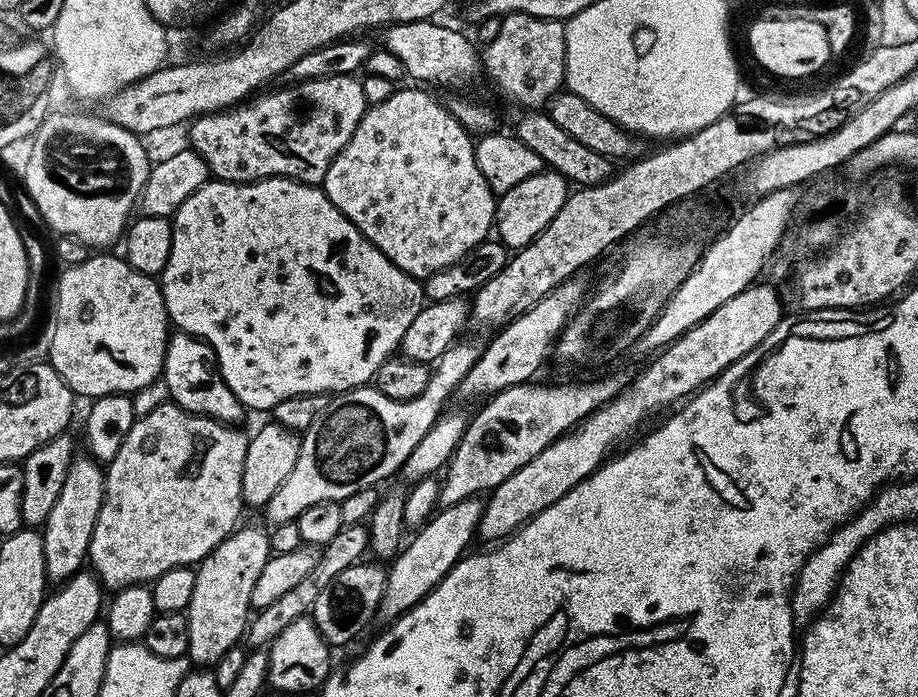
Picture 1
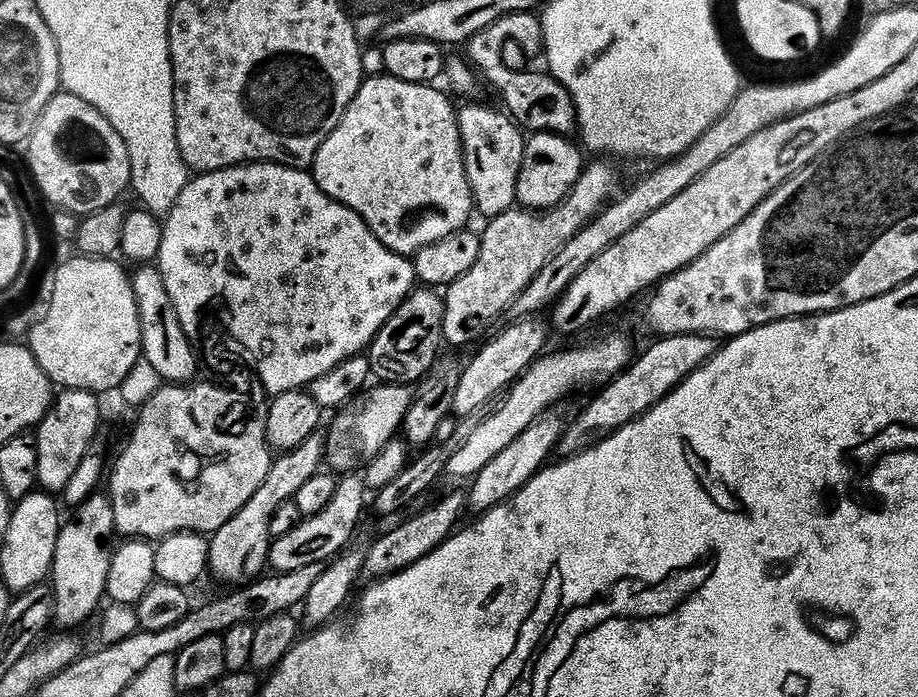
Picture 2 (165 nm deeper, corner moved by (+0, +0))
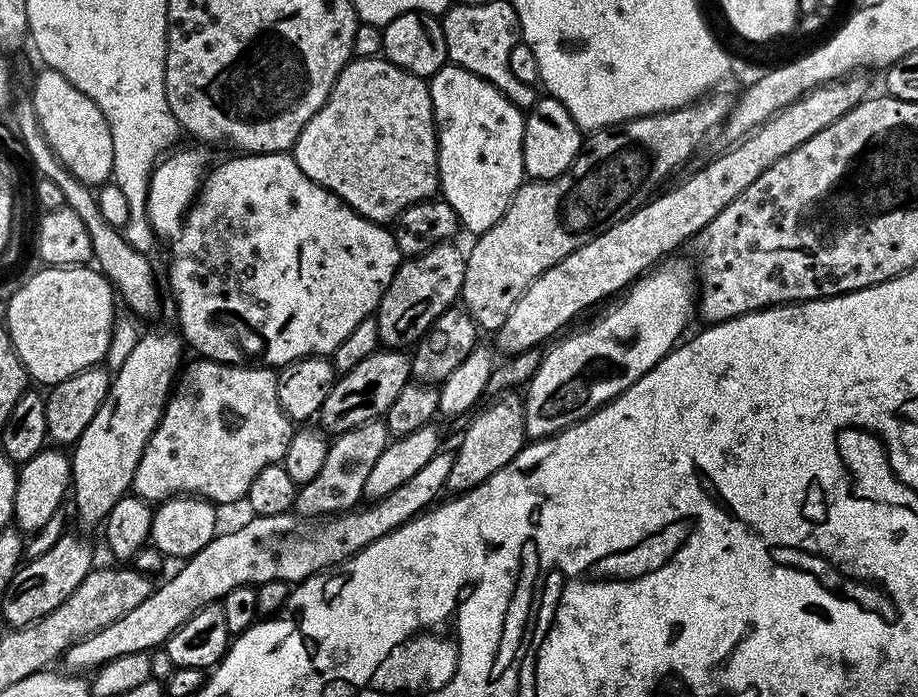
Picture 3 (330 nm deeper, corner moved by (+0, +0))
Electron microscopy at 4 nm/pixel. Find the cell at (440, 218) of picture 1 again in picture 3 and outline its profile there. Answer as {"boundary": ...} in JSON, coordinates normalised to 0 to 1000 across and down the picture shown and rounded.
{"boundary":[[[404,80],[398,86],[391,83],[380,86],[379,93],[368,106],[368,112],[362,125],[362,133],[355,141],[351,158],[346,158],[346,164],[342,164],[342,169],[338,169],[338,175],[333,175],[329,192],[322,199],[320,222],[329,250],[333,250],[333,255],[338,255],[342,261],[346,261],[346,267],[359,273],[369,287],[381,294],[391,310],[397,310],[400,316],[405,316],[410,321],[426,323],[447,296],[451,296],[461,287],[472,286],[479,268],[479,251],[475,237],[475,176],[468,146],[466,115],[463,110],[447,106],[417,83]]]}

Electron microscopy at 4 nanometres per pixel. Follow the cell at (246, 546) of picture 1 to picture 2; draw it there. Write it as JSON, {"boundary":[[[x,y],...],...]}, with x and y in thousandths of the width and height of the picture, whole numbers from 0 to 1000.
{"boundary":[[[341,623],[317,648],[310,648],[304,657],[297,659],[292,670],[290,686],[285,686],[281,703],[277,703],[277,709],[268,714],[266,725],[252,743],[242,749],[242,755],[237,755],[237,760],[230,765],[227,775],[225,819],[228,822],[232,821],[237,831],[245,832],[248,841],[253,841],[258,835],[273,834],[289,819],[294,779],[292,768],[294,743],[309,717],[321,713],[325,697],[329,697],[333,686],[338,686],[346,676],[351,666],[352,651],[353,627],[349,623]]]}

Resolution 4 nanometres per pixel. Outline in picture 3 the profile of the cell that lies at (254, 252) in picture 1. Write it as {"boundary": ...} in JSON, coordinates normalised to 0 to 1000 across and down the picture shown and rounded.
{"boundary":[[[285,218],[257,221],[254,225],[254,230],[237,237],[235,242],[232,240],[223,251],[208,298],[200,310],[200,323],[197,324],[196,334],[185,350],[187,374],[183,379],[183,405],[187,410],[187,425],[192,429],[192,448],[196,452],[195,481],[199,492],[204,498],[206,494],[219,512],[235,512],[237,508],[235,465],[242,456],[242,445],[247,445],[247,448],[257,448],[257,453],[266,453],[266,459],[270,459],[270,465],[275,465],[275,471],[280,471],[288,481],[288,488],[292,488],[292,525],[308,525],[334,511],[361,512],[362,505],[368,502],[373,491],[377,491],[377,484],[385,476],[386,468],[390,468],[390,462],[402,458],[408,449],[420,410],[425,410],[438,372],[430,337],[419,323],[410,321],[397,310],[391,310],[381,294],[369,287],[359,273],[333,255],[333,250],[329,250],[325,238],[321,222],[314,218]]]}

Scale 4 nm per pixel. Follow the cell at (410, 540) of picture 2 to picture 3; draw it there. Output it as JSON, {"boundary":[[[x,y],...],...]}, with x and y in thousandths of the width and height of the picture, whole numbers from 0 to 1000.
{"boundary":[[[561,561],[536,571],[536,575],[505,614],[505,627],[497,646],[495,644],[493,671],[486,696],[487,704],[492,709],[511,706],[516,697],[529,692],[534,680],[542,680],[542,674],[547,674],[551,663],[559,660],[571,644],[572,636],[570,572]]]}

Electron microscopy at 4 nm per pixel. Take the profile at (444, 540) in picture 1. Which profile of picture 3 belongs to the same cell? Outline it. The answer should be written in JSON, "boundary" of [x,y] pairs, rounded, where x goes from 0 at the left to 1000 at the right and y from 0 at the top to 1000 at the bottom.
{"boundary":[[[736,370],[724,372],[703,390],[670,432],[672,436],[659,453],[651,455],[633,476],[620,475],[615,488],[607,486],[600,495],[602,499],[593,505],[586,531],[573,552],[575,568],[570,570],[573,627],[605,626],[631,603],[637,603],[657,580],[662,580],[670,568],[678,567],[683,557],[691,554],[695,542],[704,538],[722,511],[737,498],[739,489],[746,481],[744,476],[749,458],[756,453],[756,438],[760,430],[760,390],[747,374],[732,372]]]}

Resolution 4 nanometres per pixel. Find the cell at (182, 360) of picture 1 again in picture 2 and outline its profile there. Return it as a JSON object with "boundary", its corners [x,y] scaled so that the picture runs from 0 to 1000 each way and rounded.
{"boundary":[[[157,376],[145,383],[144,415],[150,433],[153,452],[153,504],[155,515],[163,519],[168,531],[172,531],[175,547],[185,551],[203,551],[210,544],[214,534],[214,505],[209,501],[210,489],[198,473],[194,462],[194,451],[190,445],[190,433],[185,433],[185,422],[181,422],[181,410],[176,405],[176,393],[169,377]]]}

